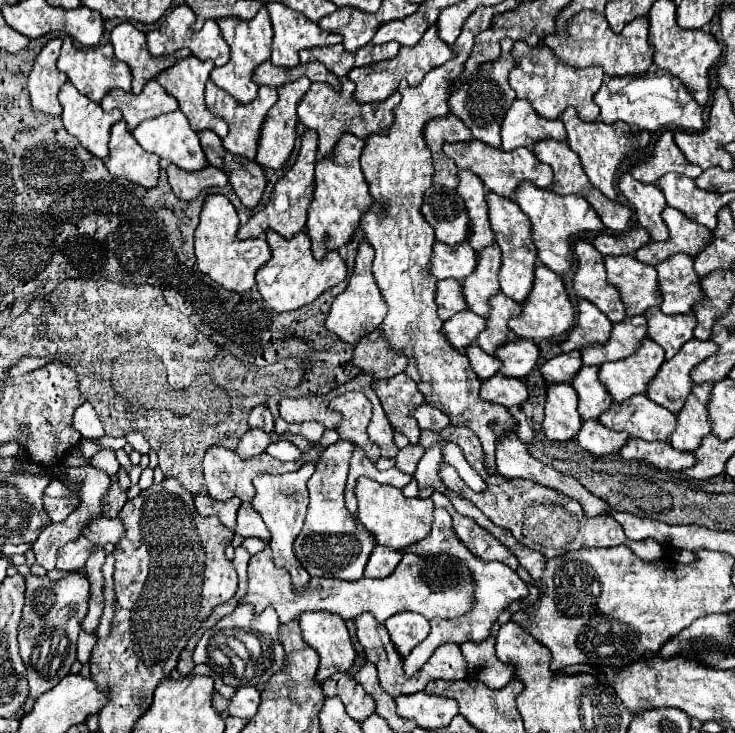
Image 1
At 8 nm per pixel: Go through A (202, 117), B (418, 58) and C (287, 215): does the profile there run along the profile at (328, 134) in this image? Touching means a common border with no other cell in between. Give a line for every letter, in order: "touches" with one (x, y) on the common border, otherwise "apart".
A: apart
B: touches (368, 102)
C: touches (317, 140)

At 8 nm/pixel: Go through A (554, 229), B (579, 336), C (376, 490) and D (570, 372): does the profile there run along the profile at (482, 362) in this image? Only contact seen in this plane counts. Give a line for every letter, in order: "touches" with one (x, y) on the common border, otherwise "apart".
A: apart
B: apart
C: apart
D: apart

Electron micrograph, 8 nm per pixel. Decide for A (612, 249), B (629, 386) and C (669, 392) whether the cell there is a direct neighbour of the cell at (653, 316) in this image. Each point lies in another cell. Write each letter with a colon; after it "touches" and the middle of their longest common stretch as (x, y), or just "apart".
A: apart
B: touches (658, 345)
C: touches (679, 349)

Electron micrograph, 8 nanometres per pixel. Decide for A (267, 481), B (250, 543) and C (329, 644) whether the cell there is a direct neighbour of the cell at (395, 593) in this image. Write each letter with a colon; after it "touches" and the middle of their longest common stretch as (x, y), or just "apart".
A: touches (287, 571)
B: touches (260, 551)
C: touches (324, 611)

